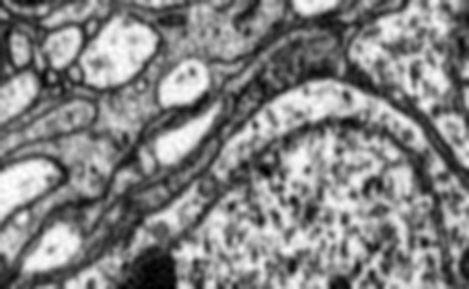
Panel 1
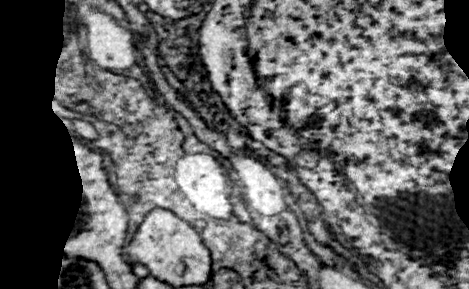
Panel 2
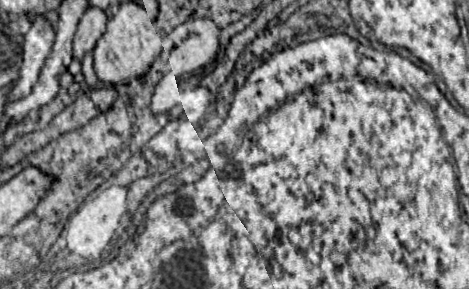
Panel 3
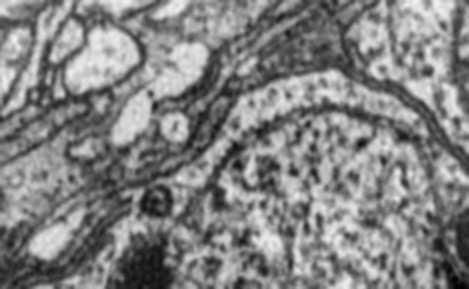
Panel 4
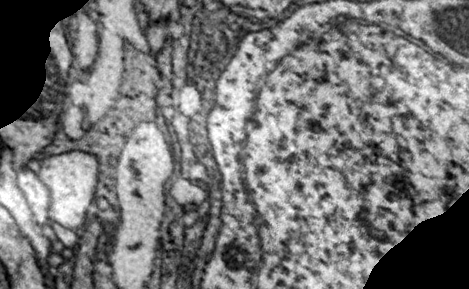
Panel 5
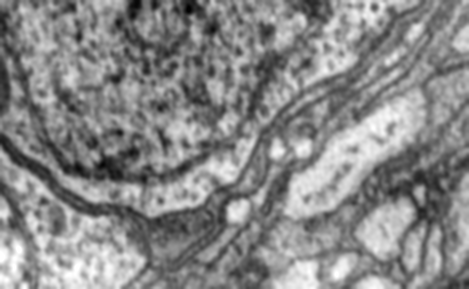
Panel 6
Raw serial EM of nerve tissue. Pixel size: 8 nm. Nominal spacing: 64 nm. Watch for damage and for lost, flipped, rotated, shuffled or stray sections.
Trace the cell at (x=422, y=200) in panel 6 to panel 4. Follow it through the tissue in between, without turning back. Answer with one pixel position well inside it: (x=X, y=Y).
(x=59, y=93)

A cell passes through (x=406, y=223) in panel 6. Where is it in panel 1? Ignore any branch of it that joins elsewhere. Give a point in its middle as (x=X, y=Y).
(x=125, y=46)

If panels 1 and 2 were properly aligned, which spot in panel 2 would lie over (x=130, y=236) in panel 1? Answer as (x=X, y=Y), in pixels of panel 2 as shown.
(x=355, y=235)

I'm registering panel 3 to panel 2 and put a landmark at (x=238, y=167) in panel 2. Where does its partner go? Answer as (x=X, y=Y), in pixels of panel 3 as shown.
(x=209, y=82)

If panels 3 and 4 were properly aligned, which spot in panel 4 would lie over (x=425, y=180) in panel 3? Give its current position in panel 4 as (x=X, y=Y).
(x=410, y=216)

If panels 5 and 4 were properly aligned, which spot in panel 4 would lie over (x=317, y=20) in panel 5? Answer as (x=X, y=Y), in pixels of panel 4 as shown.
(x=390, y=114)

